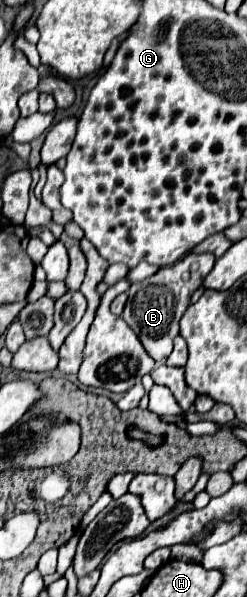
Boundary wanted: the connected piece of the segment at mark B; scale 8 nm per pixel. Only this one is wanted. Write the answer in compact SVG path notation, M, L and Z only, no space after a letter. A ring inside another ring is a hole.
M188 253L178 263L162 267L156 275L148 277L140 283L132 283L122 317L132 327L132 331L138 335L144 349L148 351L148 355L152 355L152 359L156 363L162 363L170 355L172 341L178 335L180 317L188 309L190 297L200 287L204 275L208 275L208 271L214 267L214 259L216 257L208 255L208 253L204 253L204 255Z

